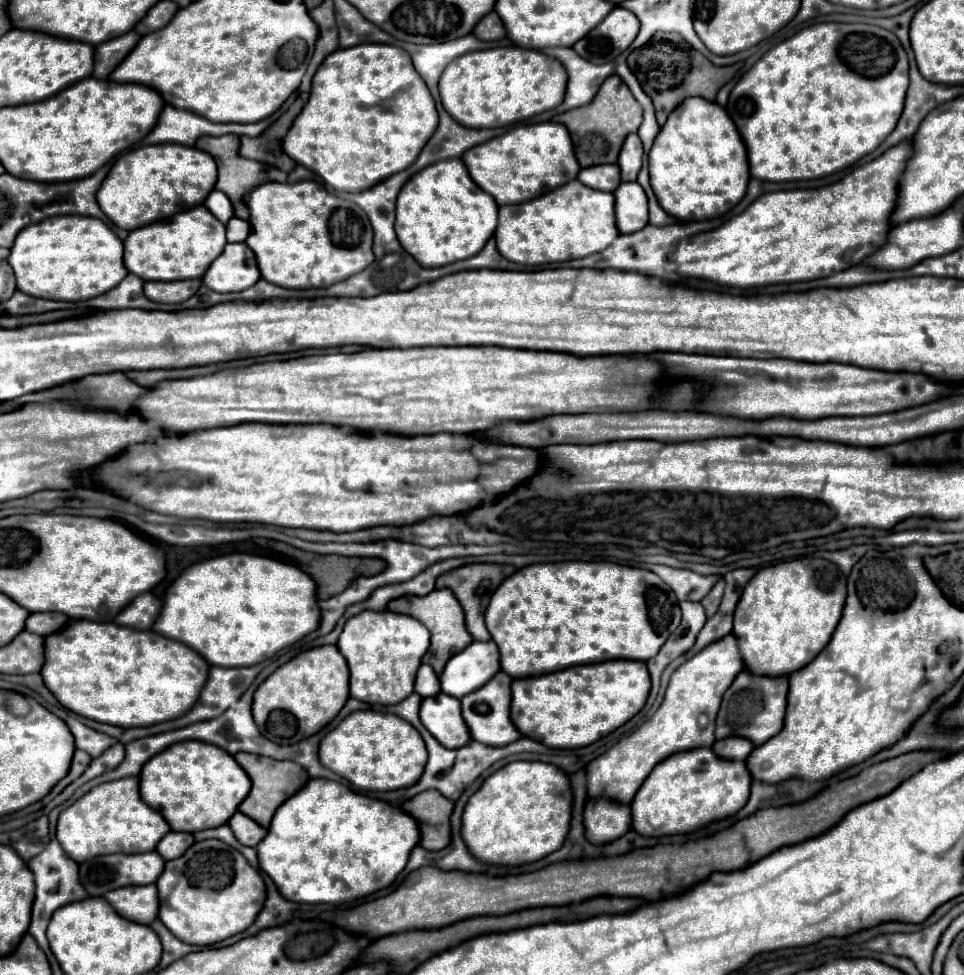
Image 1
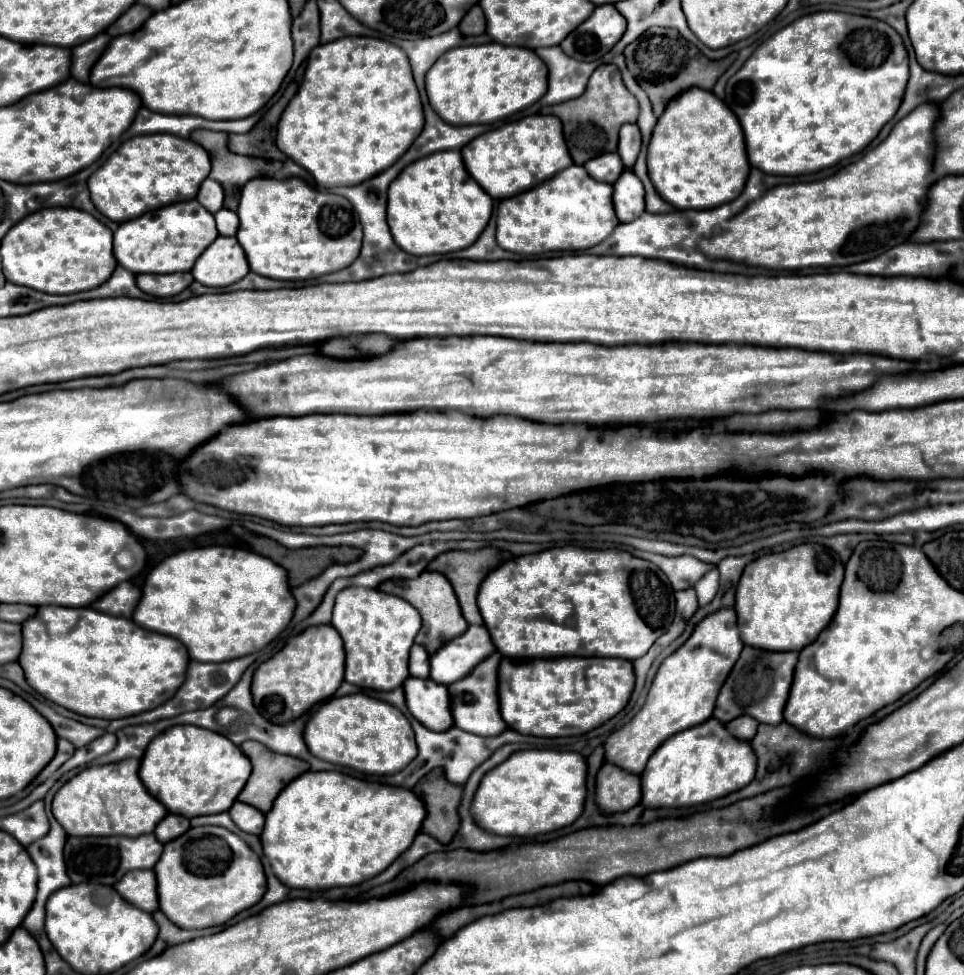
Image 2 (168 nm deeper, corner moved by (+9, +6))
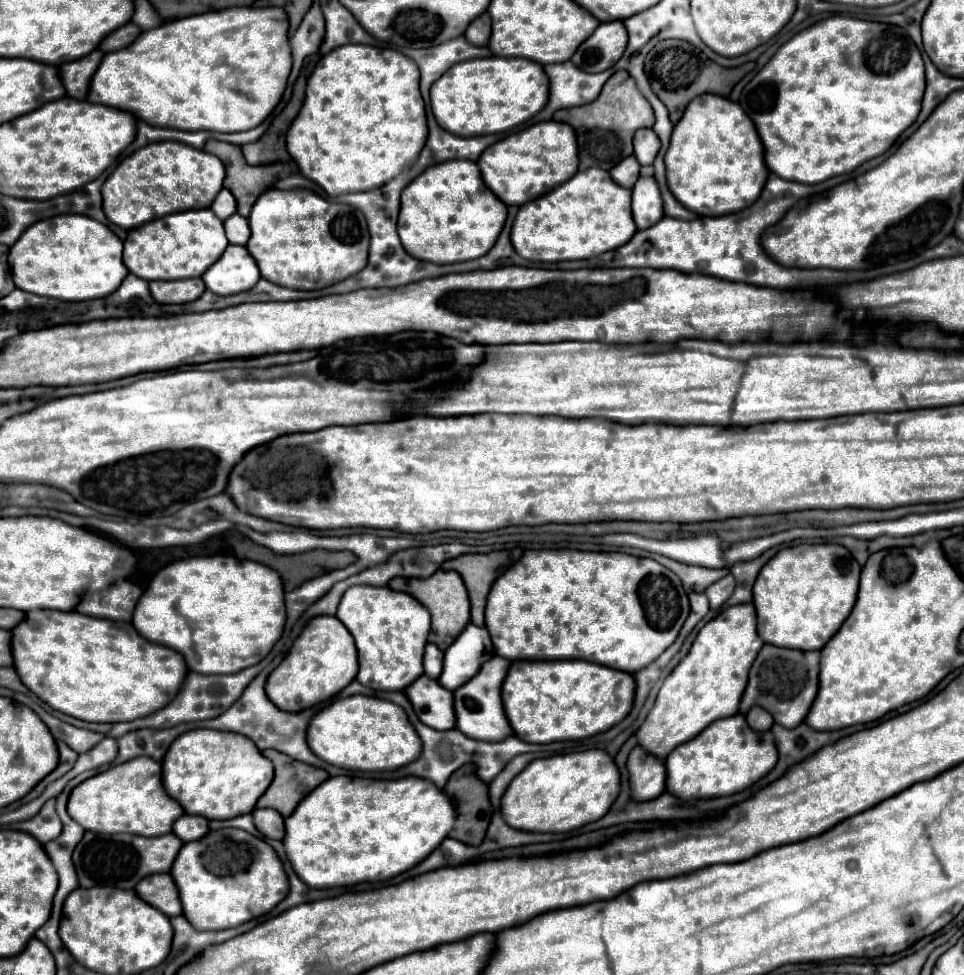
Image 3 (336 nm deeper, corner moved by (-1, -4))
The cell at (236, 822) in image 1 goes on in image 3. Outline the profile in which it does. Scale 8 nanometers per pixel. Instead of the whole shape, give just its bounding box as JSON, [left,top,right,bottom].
[253,809,285,839]

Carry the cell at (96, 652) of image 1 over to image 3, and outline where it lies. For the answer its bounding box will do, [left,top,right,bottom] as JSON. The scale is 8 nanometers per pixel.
[11,611,187,723]

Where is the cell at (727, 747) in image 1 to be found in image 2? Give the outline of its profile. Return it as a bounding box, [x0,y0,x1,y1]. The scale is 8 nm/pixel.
[725,717,757,741]

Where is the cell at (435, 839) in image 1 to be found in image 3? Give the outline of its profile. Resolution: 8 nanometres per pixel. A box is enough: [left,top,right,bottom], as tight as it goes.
[445,763,491,845]

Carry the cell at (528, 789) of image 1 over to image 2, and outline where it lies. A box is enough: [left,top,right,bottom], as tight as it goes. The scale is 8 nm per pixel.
[471,749,587,837]

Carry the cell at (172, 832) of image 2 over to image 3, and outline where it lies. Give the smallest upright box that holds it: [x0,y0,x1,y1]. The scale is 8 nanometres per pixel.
[173,815,209,843]

